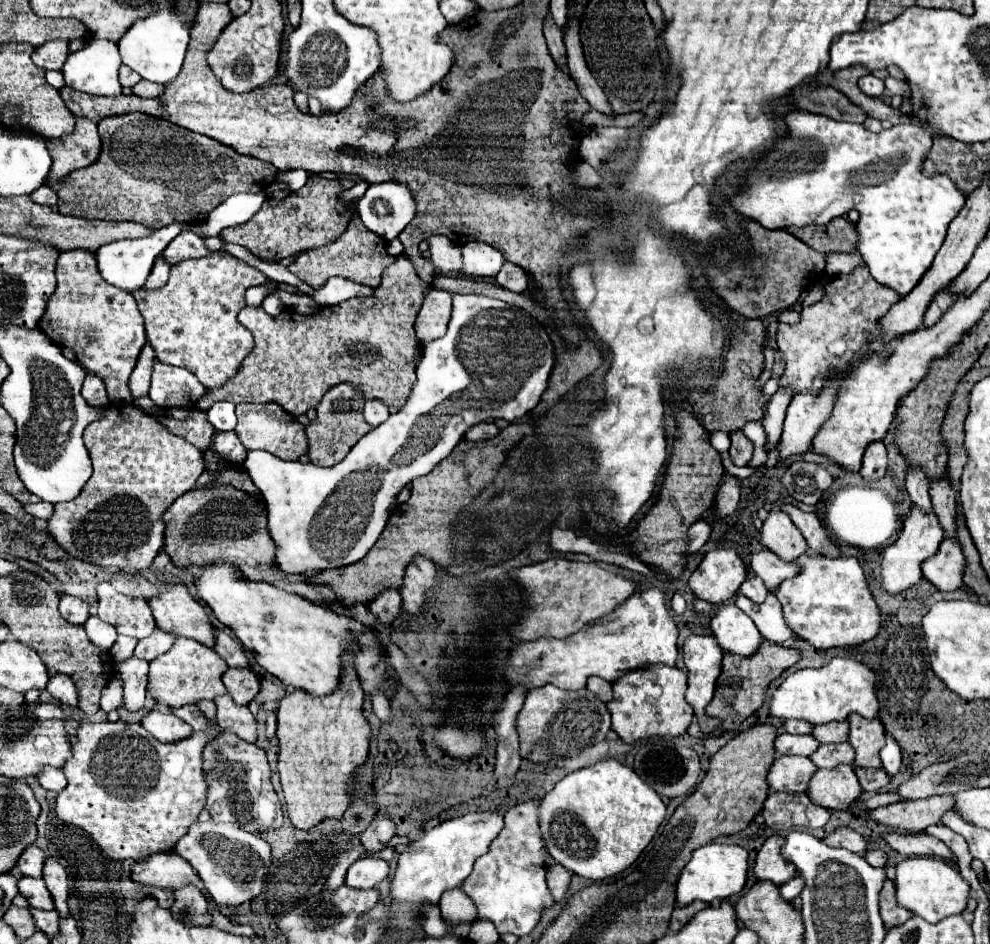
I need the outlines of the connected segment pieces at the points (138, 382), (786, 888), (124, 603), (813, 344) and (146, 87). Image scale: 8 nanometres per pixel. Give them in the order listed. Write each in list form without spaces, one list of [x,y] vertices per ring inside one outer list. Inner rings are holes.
[[[146,344],[138,364],[134,368],[134,372],[130,374],[130,392],[132,392],[132,400],[144,398],[148,396],[148,388],[150,388],[150,376],[152,376],[152,360],[154,360],[154,352],[152,346]]]
[[[794,876],[790,882],[782,884],[780,886],[780,896],[786,900],[786,902],[792,902],[804,888],[804,880],[800,880],[800,876]]]
[[[110,582],[98,584],[96,614],[108,624],[112,624],[118,634],[134,638],[144,638],[156,628],[148,602],[142,598],[120,594]]]
[[[860,264],[850,274],[838,274],[826,284],[822,300],[804,308],[800,312],[798,324],[778,326],[778,350],[782,354],[784,372],[778,376],[778,388],[790,388],[794,394],[804,394],[812,390],[814,378],[820,374],[844,374],[856,362],[860,362],[868,350],[868,344],[876,338],[884,338],[878,328],[878,320],[900,300],[900,294],[872,278],[866,264]],[[846,338],[846,352],[842,356],[832,354],[830,346],[836,340]]]
[[[140,80],[140,84],[136,84],[132,90],[136,96],[140,98],[158,98],[160,92],[164,92],[164,84],[154,84],[154,82],[146,82],[146,80]]]

